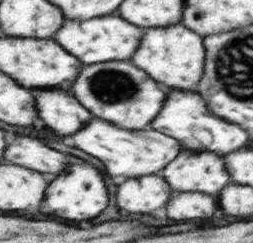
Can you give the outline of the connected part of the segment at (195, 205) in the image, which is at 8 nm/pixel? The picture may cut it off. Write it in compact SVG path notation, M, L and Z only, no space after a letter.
M174 191L174 201L170 201L168 209L168 217L170 219L178 219L178 221L190 221L190 219L212 219L212 215L216 213L216 201L210 195L204 193L176 193Z

